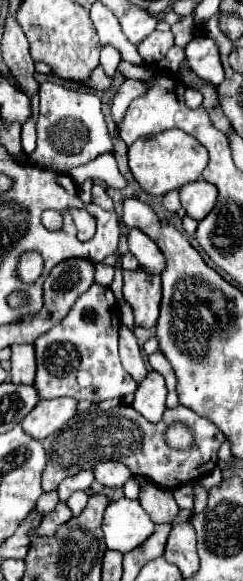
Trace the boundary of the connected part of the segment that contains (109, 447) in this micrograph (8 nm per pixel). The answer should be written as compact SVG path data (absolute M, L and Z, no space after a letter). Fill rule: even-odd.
M96 404L84 412L78 412L68 424L68 428L64 430L58 430L54 432L52 436L48 436L44 440L44 448L48 452L48 466L42 474L42 492L52 492L52 490L58 490L58 484L66 478L66 476L72 476L80 470L86 470L86 468L94 468L98 462L104 462L104 460L118 460L118 462L124 462L132 474L144 474L146 478L150 478L154 484L162 486L162 488L176 488L176 486L182 486L182 484L188 484L188 482L194 482L194 480L200 480L202 476L206 476L210 470L216 468L218 464L218 448L220 444L224 442L224 434L208 420L208 418L202 418L198 416L196 412L188 410L186 406L178 406L174 410L166 410L164 412L164 418L162 422L158 424L152 424L148 422L146 418L142 418L132 406L116 406L112 410L100 410ZM174 422L180 422L184 426L188 426L192 430L192 436L194 436L194 446L190 450L176 450L176 448L170 448L166 444L166 430L174 424Z

